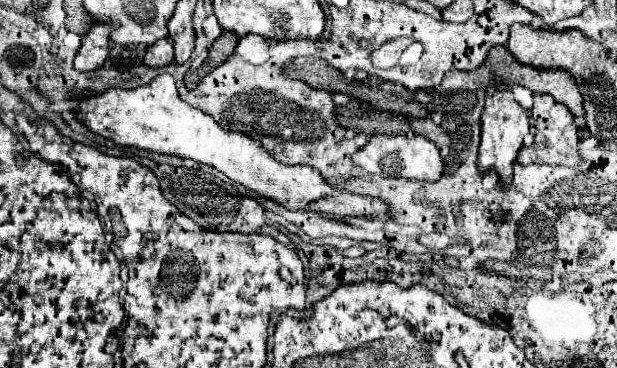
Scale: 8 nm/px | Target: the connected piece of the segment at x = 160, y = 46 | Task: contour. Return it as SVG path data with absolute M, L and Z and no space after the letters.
M162 38L162 40L154 42L154 46L150 46L144 56L146 66L166 66L172 60L174 60L174 46L172 46L170 38Z

